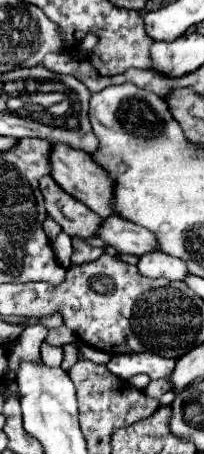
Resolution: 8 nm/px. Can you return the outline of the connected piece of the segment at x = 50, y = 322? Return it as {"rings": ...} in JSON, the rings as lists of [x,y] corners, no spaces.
{"rings":[[[56,312],[56,314],[52,314],[52,316],[40,318],[40,320],[20,320],[20,318],[18,318],[16,322],[22,322],[22,324],[42,324],[42,326],[46,326],[46,328],[56,328],[56,326],[62,324],[62,318],[60,318],[60,314]]]}

